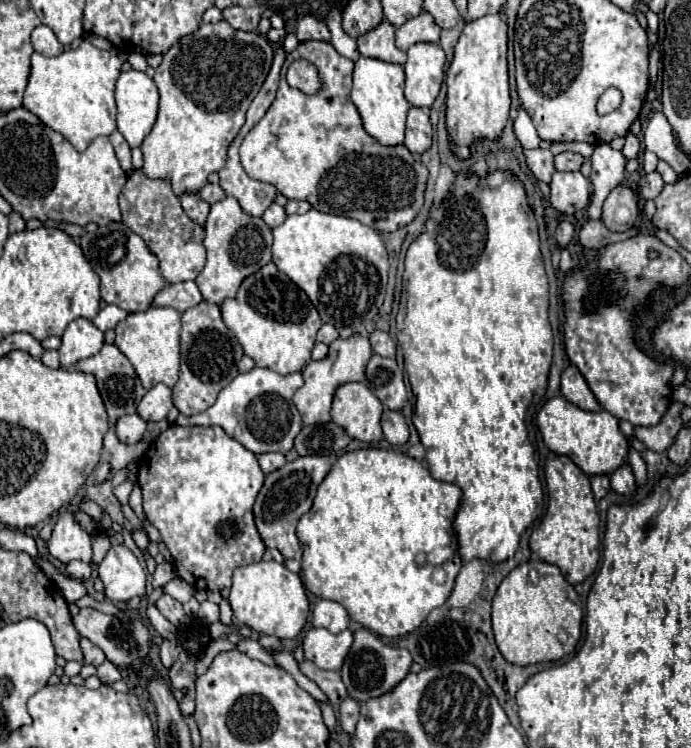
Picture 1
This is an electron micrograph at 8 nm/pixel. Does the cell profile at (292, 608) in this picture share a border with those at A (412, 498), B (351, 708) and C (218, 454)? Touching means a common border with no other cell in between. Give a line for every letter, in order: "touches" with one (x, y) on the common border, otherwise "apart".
A: touches (302, 582)
B: apart
C: touches (239, 567)

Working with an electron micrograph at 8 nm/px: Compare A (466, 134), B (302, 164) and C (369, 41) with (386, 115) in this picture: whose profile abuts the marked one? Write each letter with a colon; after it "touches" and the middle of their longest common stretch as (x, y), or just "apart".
A: apart
B: touches (361, 117)
C: touches (381, 60)

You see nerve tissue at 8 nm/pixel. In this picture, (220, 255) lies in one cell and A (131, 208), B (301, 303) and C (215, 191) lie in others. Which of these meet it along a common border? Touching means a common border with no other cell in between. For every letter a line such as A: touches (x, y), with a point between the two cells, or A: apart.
A: touches (205, 252)
B: touches (242, 282)
C: touches (218, 200)

